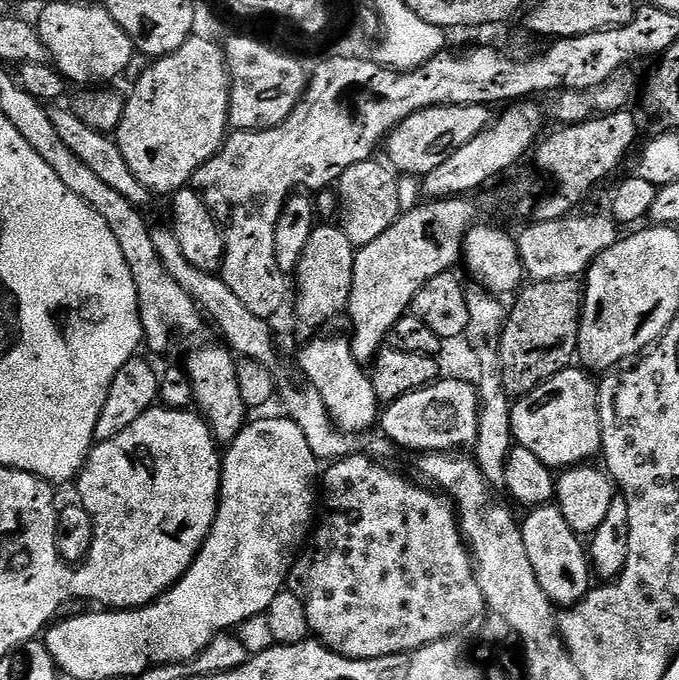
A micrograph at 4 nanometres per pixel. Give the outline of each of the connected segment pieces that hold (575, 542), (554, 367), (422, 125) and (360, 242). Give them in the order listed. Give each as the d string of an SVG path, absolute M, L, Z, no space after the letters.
M555 503L542 504L525 516L528 517L520 524L522 546L526 546L526 554L534 569L534 578L538 578L538 586L542 586L546 598L553 606L564 610L573 608L590 591L590 556L585 541L571 528Z
M579 279L538 280L519 289L517 298L506 312L502 338L500 339L500 381L509 397L519 398L532 392L541 382L569 367L568 360L577 355L580 333L580 306L584 302L582 284Z
M440 104L436 108L423 108L410 114L410 118L397 124L386 137L387 163L399 173L409 172L416 178L423 178L427 172L434 170L434 166L441 164L453 148L461 148L463 144L470 142L470 138L474 138L481 130L488 127L490 123L488 112L489 109L482 104Z
M373 158L343 168L337 176L338 227L346 234L353 247L369 245L379 234L384 234L390 228L402 211L397 175L385 163L380 164Z

